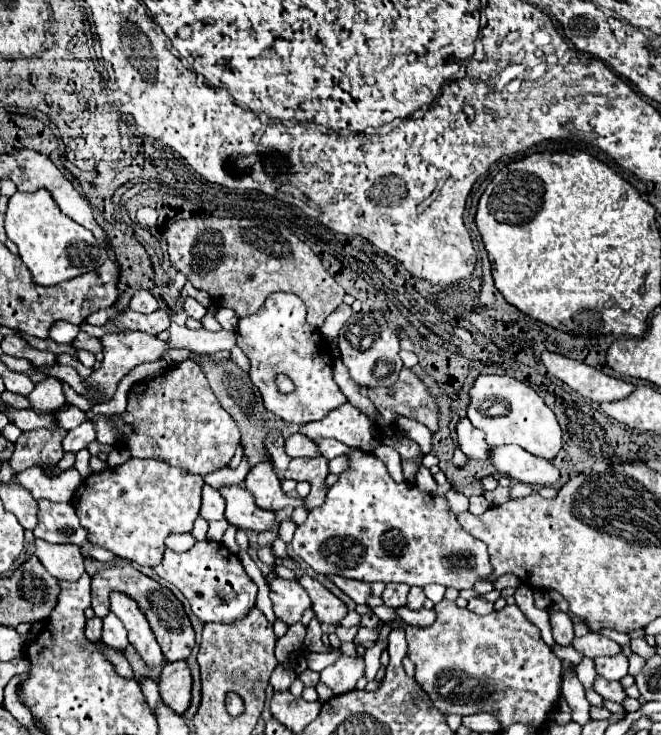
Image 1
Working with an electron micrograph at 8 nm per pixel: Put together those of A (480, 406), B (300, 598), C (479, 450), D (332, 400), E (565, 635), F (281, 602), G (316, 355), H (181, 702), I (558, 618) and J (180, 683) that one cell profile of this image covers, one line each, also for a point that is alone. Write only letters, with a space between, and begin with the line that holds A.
A
B F
C
D G
E I
H J

